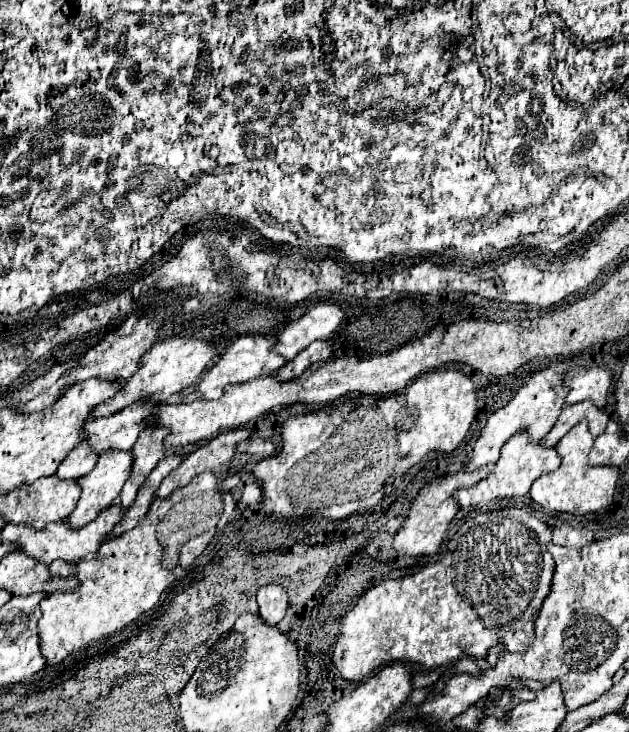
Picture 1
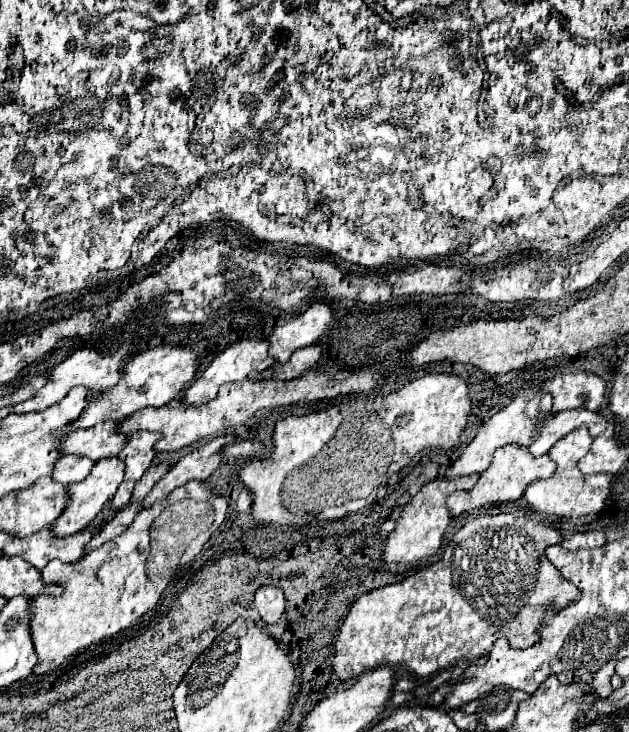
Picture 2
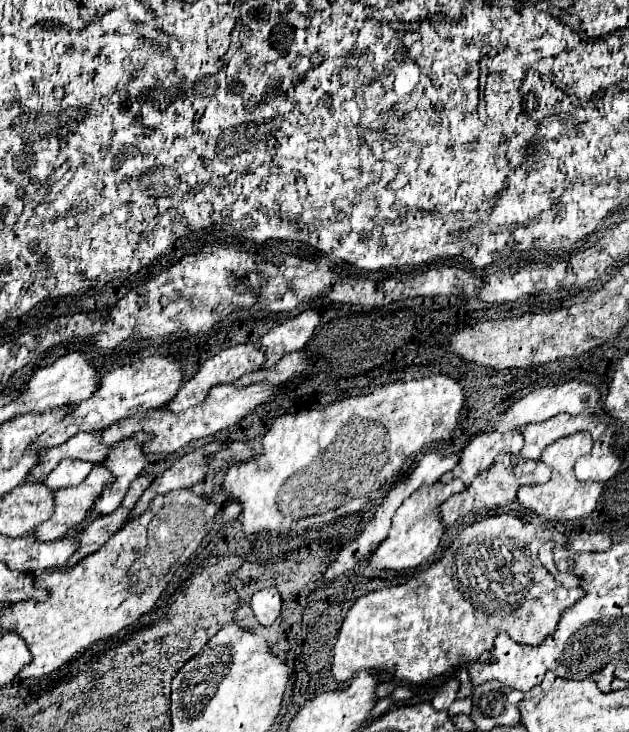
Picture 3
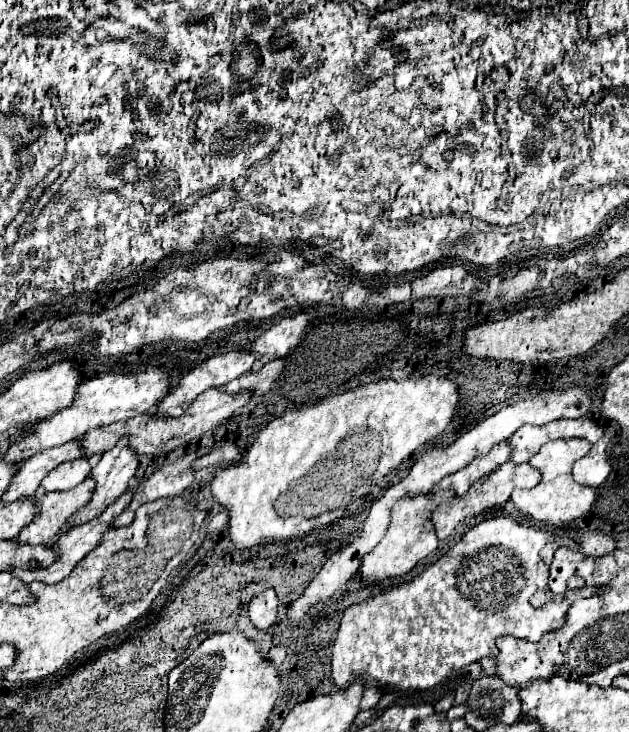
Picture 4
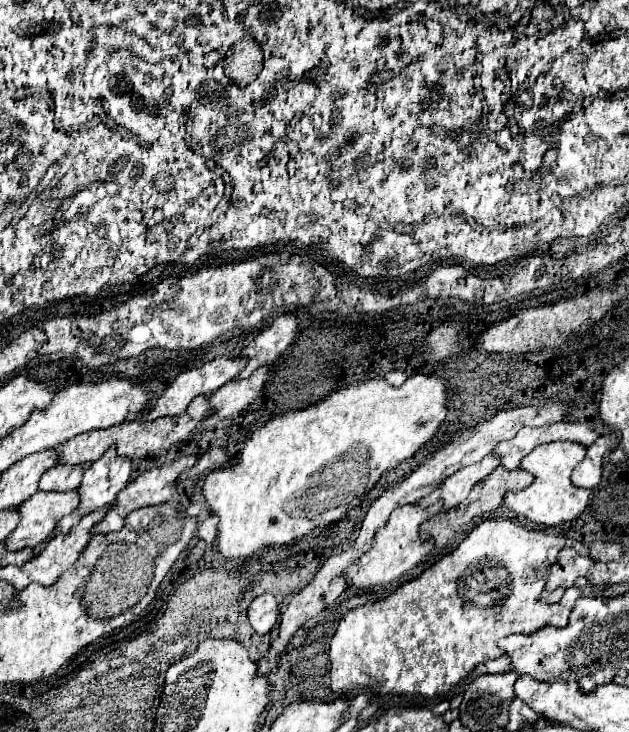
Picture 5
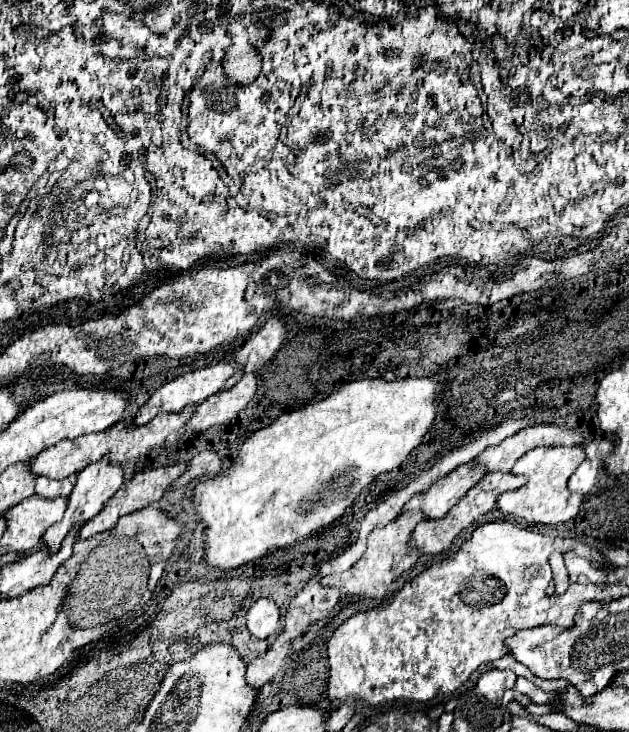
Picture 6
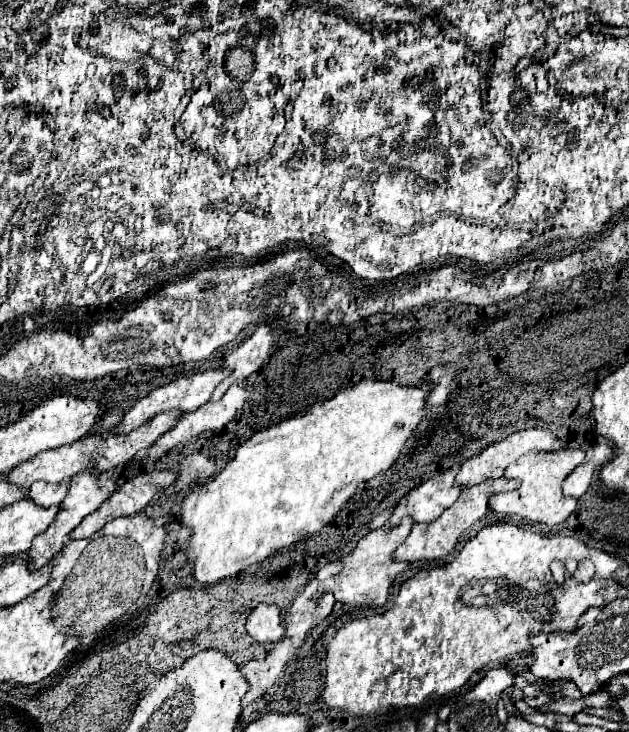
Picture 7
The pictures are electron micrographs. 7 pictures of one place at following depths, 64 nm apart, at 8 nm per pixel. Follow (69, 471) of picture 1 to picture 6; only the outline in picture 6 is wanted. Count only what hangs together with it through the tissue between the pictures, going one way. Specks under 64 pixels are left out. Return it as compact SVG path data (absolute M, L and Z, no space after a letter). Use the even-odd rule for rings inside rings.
M76 474L66 476L66 478L48 478L48 476L40 476L36 480L36 494L44 496L44 498L52 498L52 496L68 496L72 492L76 484Z

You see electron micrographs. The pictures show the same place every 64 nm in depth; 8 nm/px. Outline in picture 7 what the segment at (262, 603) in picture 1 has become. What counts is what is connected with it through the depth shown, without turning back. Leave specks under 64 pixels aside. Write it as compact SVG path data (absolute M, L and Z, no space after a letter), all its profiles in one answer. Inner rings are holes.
M258 604L246 620L246 630L248 634L260 642L260 644L270 644L274 640L282 638L282 620L280 620L280 610L270 604Z

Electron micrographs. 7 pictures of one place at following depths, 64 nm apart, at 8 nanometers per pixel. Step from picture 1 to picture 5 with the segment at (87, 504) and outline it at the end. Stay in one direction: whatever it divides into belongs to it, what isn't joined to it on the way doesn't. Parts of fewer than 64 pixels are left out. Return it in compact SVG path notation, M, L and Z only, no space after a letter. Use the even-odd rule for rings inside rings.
M78 490L70 492L36 492L24 504L20 504L20 524L8 536L6 546L12 550L42 546L62 516L76 510L80 504Z

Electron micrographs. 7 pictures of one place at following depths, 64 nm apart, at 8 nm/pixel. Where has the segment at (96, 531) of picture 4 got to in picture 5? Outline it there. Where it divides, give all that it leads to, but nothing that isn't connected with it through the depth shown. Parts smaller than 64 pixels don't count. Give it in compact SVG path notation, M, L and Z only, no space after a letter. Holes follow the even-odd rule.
M108 504L108 506L104 506L104 508L100 508L100 510L96 510L96 512L92 512L92 516L86 516L86 520L80 520L80 524L76 526L76 528L72 528L68 534L58 534L58 536L54 536L48 544L46 544L46 548L40 552L40 556L36 556L36 560L28 560L26 564L22 564L20 568L18 566L4 566L4 580L8 580L10 584L14 584L18 590L22 590L22 588L26 588L28 584L32 584L32 582L38 582L38 584L42 584L42 586L50 586L50 584L54 584L76 560L78 560L78 556L82 554L82 550L88 546L88 542L92 540L92 528L100 522L100 520L104 520L104 516L110 512L110 508L112 508L114 504Z

